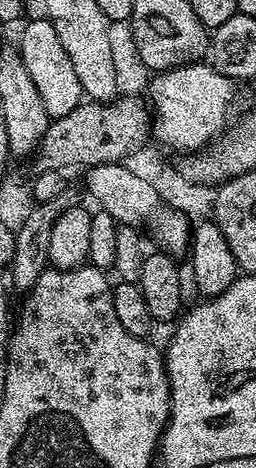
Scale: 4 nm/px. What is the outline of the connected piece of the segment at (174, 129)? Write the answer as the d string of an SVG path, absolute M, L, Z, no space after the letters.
M208 62L187 64L181 68L171 68L169 72L155 73L146 89L147 95L152 95L152 136L179 154L191 154L207 148L229 123L228 111L232 108L236 88L237 85L230 78L223 76Z

